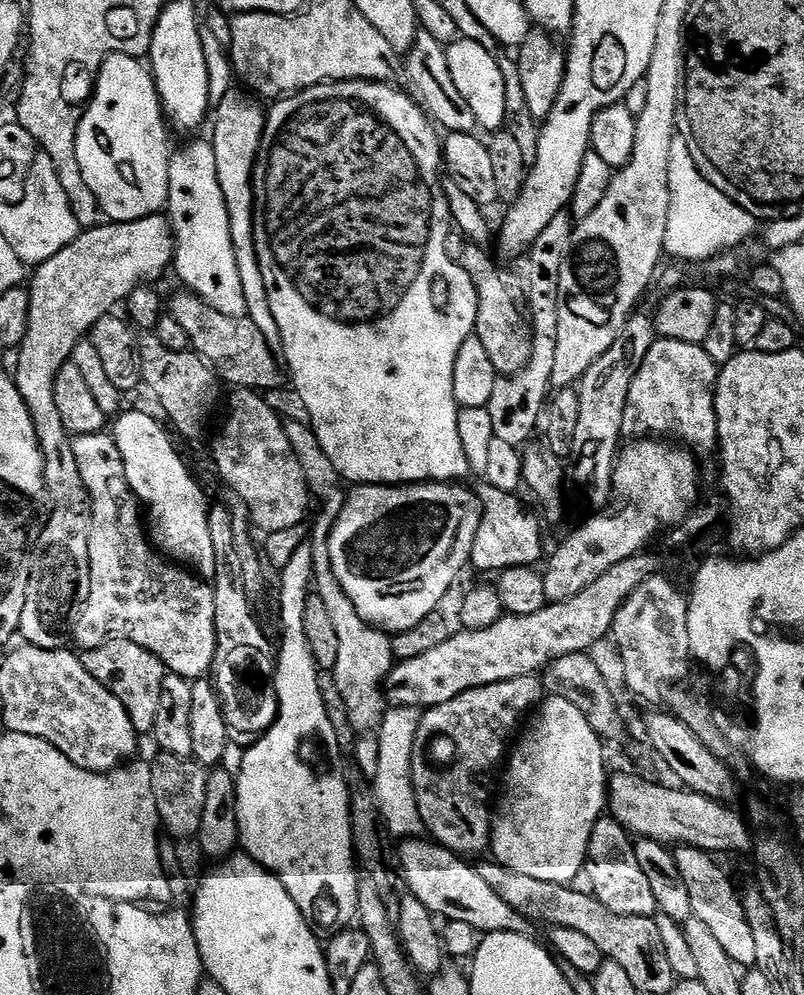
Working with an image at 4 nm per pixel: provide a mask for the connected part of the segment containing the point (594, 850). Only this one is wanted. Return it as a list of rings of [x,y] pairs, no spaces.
[[[611,815],[601,816],[590,834],[588,858],[584,861],[583,875],[588,876],[587,887],[592,895],[600,899],[602,906],[606,906],[606,910],[614,910],[614,914],[634,918],[656,916],[658,909],[653,891],[650,890],[649,879],[642,874],[642,869],[638,866],[633,837]]]

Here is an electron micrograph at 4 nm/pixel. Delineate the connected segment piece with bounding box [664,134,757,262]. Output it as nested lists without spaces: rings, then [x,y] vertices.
[[[677,134],[670,142],[670,214],[666,222],[664,251],[680,260],[707,262],[713,256],[731,253],[756,232],[757,217],[738,206],[718,190],[698,170],[688,149],[688,141]]]

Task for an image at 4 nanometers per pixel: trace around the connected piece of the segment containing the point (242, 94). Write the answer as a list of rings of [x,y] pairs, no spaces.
[[[233,88],[228,91],[222,102],[216,105],[212,123],[214,128],[210,141],[214,148],[218,182],[224,194],[226,208],[229,212],[231,238],[235,252],[236,266],[240,274],[243,298],[246,299],[247,319],[254,322],[254,326],[262,333],[266,346],[277,358],[283,357],[284,343],[281,331],[270,310],[270,302],[266,298],[266,286],[262,279],[261,266],[256,252],[256,239],[253,238],[253,196],[252,196],[252,170],[256,163],[257,151],[260,149],[261,136],[264,133],[267,115],[255,97],[247,91]]]

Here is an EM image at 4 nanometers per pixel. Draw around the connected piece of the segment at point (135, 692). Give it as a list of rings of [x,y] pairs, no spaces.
[[[106,640],[102,646],[83,653],[82,659],[86,670],[122,706],[126,706],[126,714],[130,714],[130,722],[134,722],[137,733],[151,733],[154,722],[158,716],[158,698],[162,698],[162,682],[166,675],[164,663],[150,650],[138,646],[129,640]]]

